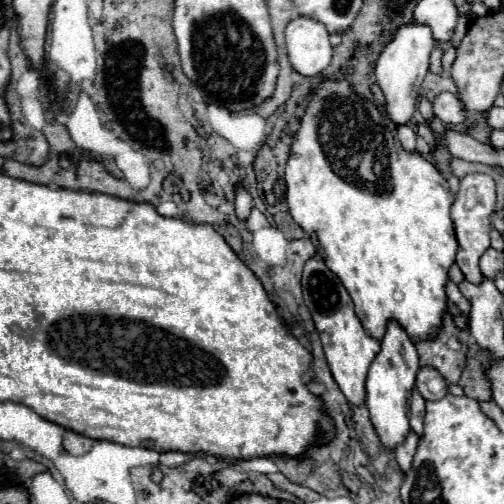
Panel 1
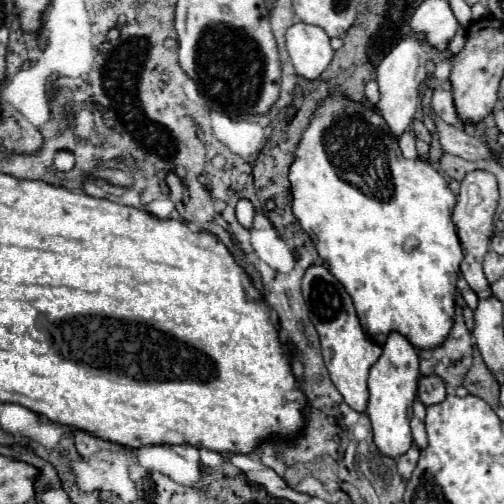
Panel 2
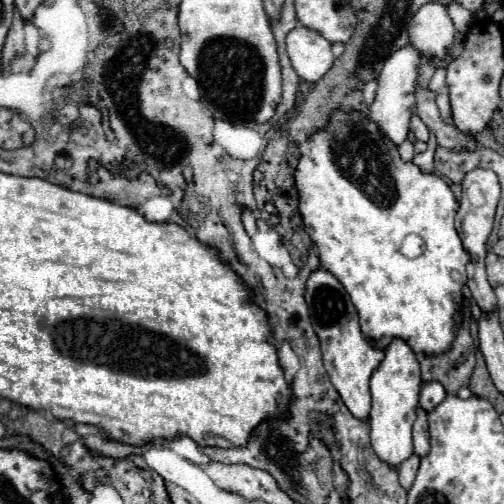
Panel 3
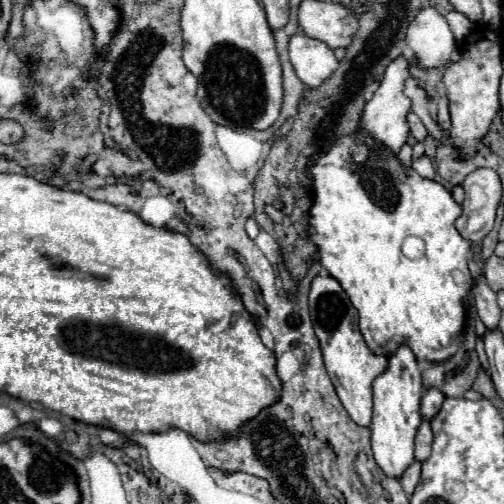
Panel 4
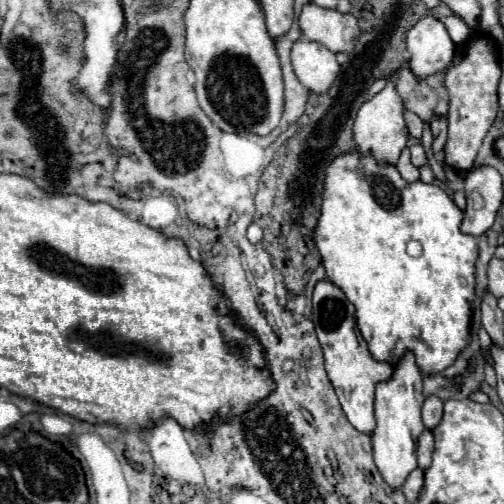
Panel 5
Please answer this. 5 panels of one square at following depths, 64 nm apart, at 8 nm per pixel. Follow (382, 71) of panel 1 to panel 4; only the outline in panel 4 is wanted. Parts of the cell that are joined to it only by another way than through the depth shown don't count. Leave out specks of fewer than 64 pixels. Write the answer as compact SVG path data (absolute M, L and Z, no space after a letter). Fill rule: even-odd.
M400 56L386 68L380 88L362 108L362 130L336 140L330 152L312 156L308 172L314 182L314 206L310 210L308 232L312 242L318 246L322 266L334 280L340 282L350 302L358 310L360 332L374 354L390 358L396 348L408 346L416 354L418 362L440 362L448 360L448 356L460 348L460 336L466 320L464 298L472 288L468 260L474 256L474 252L472 244L464 240L454 226L462 208L454 202L452 194L440 182L426 180L412 168L404 170L394 156L406 144L410 132L406 122L410 100L402 92L404 80L410 74L408 66L408 60ZM406 236L420 236L426 242L426 252L422 258L410 260L402 254L400 246Z

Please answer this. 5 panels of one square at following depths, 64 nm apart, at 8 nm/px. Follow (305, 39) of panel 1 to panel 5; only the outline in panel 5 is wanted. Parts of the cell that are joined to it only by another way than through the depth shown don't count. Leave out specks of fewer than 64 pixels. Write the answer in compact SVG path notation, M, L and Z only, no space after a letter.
M304 38L292 48L292 66L298 80L314 94L328 92L340 72L336 56L328 48Z

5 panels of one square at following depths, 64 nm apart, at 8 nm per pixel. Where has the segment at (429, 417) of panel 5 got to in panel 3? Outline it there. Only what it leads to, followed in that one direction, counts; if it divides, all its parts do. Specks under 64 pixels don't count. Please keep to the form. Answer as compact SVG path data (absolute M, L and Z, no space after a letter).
M426 382L422 386L422 392L420 392L420 408L424 408L426 412L430 412L444 398L446 398L446 390L444 390L442 384L438 384L438 382Z

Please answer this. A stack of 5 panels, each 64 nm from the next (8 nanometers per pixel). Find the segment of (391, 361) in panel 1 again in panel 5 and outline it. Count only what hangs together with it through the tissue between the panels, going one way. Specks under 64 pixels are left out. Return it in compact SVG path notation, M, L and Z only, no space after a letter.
M406 352L394 368L394 374L388 382L380 382L376 386L376 430L372 434L374 462L390 488L402 488L404 480L410 476L412 468L418 468L416 462L416 440L420 432L424 432L424 422L420 416L424 404L422 394L422 372L418 370L414 356Z

